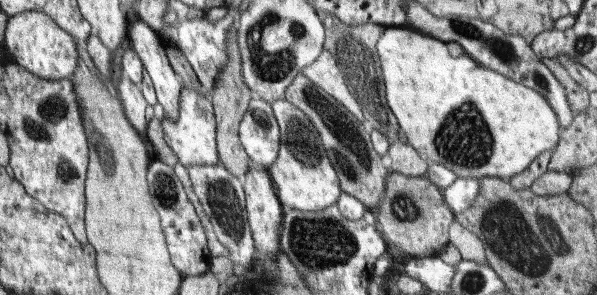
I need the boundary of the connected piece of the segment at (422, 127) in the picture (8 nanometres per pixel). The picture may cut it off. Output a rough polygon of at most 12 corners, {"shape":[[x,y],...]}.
{"shape":[[386,26],[409,145],[459,179],[522,173],[560,138],[538,91]]}

